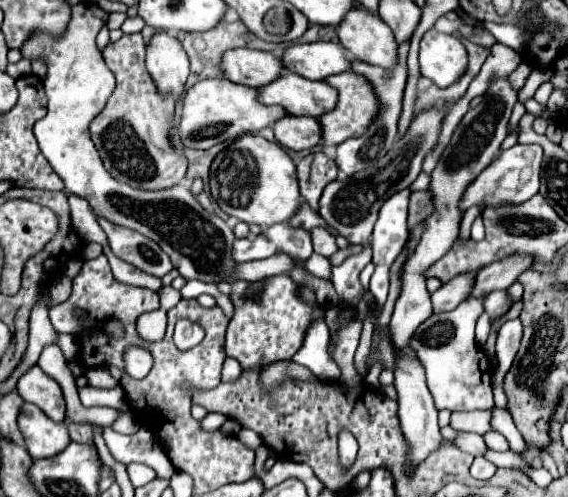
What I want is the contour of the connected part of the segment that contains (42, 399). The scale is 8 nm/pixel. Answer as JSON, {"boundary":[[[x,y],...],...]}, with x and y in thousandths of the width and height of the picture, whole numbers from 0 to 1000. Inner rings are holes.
{"boundary":[[[65,734],[33,763],[30,787],[44,807],[62,811],[86,843],[100,851],[114,843],[114,803],[104,771],[86,763],[86,755],[79,755]]]}

